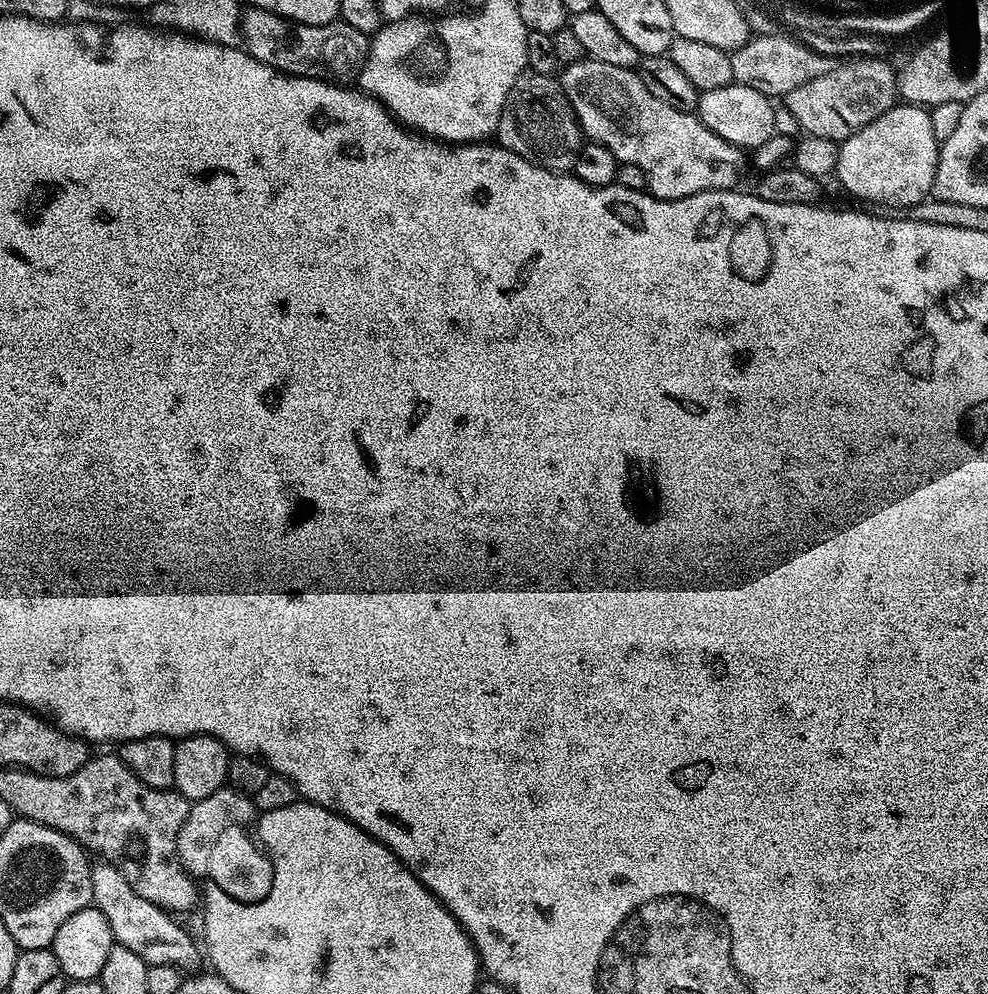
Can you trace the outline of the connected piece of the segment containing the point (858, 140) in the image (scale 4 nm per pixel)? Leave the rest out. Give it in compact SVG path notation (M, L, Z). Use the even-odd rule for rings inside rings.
M900 102L842 141L834 176L850 195L869 200L869 205L914 206L929 199L939 157L929 109Z

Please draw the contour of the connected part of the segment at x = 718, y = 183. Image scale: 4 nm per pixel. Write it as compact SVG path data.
M585 58L567 65L558 79L578 118L581 133L591 143L606 146L606 150L610 150L620 164L640 167L642 174L646 174L647 191L657 200L677 200L699 192L732 190L739 185L736 183L744 172L744 160L746 164L745 149L735 148L730 142L718 138L714 130L703 124L699 115L674 110L674 106L666 106L666 102L654 98L633 69Z

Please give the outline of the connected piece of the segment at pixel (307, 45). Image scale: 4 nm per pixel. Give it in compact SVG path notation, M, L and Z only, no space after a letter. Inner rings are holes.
M245 7L240 13L240 38L245 52L249 52L255 60L274 70L285 72L287 76L305 76L329 82L344 82L347 81L344 80L347 76L355 77L364 65L364 59L368 57L370 43L370 37L362 34L362 30L354 30L354 26L343 22L303 24L297 20L287 20L270 10L249 7Z

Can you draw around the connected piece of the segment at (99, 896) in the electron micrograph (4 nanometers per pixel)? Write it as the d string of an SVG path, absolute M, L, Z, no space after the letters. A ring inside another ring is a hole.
M98 862L91 867L91 892L94 907L110 922L115 943L134 950L148 965L168 964L179 970L195 966L195 942L172 921L175 919L165 909L139 896L112 864Z

